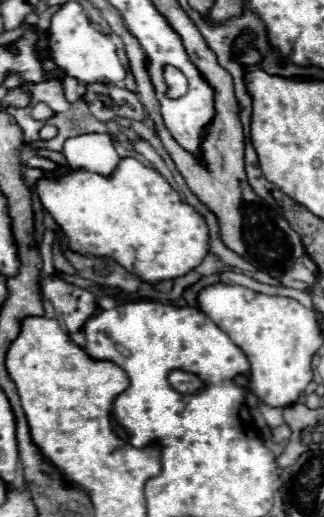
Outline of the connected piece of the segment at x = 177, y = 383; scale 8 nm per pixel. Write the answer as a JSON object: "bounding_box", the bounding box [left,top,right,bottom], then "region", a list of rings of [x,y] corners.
{"bounding_box":[168,369,204,393],"region":[[[174,369],[168,375],[168,381],[180,393],[198,393],[200,389],[204,389],[204,381],[198,375],[182,371],[182,369]]]}

